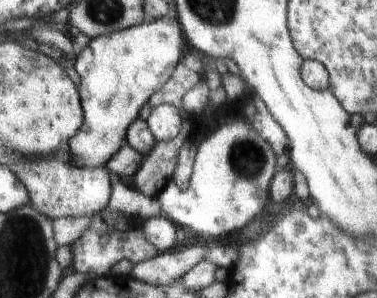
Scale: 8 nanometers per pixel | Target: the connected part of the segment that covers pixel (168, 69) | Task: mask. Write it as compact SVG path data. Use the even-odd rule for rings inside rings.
M176 18L146 20L138 26L94 38L72 62L82 78L79 89L85 106L85 126L67 146L72 163L83 169L108 166L128 143L129 128L140 116L141 109L172 76L172 68L181 61L184 38Z

